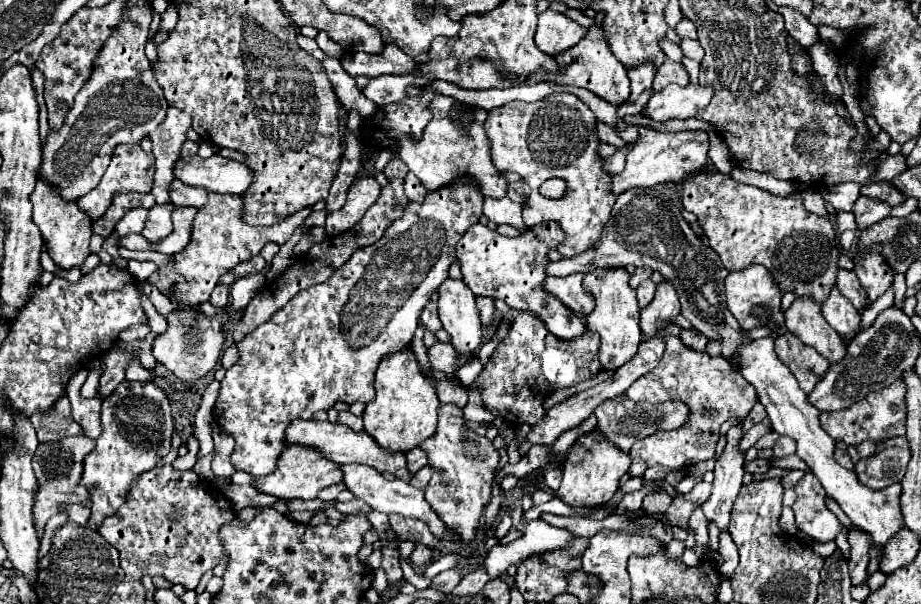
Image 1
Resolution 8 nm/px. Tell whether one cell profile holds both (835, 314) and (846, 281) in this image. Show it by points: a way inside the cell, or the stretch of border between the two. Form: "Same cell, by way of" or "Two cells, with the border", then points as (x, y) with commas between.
Two cells, with the border (835, 286), (837, 287), (837, 289), (839, 289), (840, 292), (842, 292), (842, 294), (849, 301), (851, 301), (851, 303), (858, 310), (860, 310)

